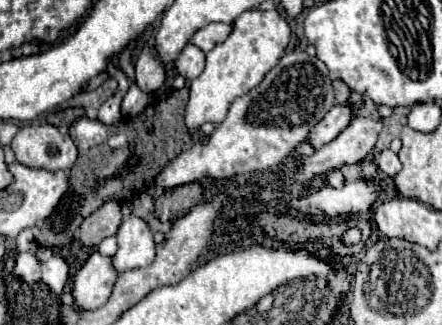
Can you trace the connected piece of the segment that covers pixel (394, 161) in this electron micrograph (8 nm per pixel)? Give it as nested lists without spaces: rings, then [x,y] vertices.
[[[383,149],[381,153],[379,153],[379,157],[377,157],[377,167],[385,173],[385,175],[395,175],[395,173],[399,173],[399,169],[401,169],[401,161],[399,161],[399,157],[397,157],[397,153],[393,153],[391,149]]]

